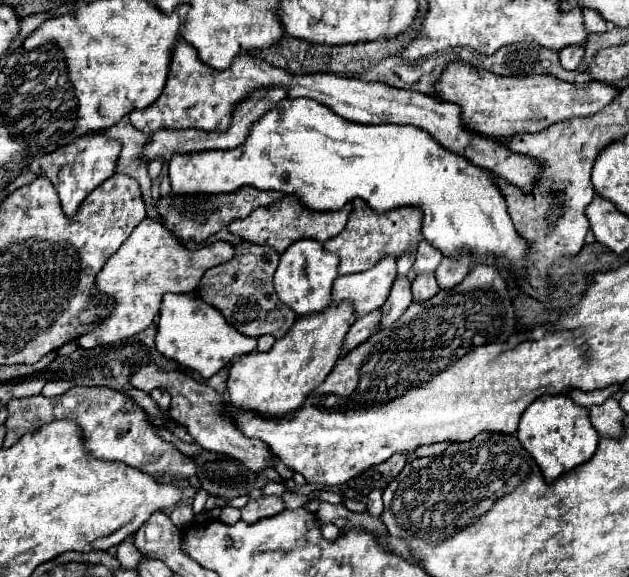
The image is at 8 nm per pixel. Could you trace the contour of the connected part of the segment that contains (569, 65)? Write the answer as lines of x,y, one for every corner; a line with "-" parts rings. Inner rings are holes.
571,45
571,47
565,47
563,51
559,51
559,59
561,59
561,65
565,67
565,69
577,69
579,65
581,65
581,61
583,61
583,47
575,47
575,45

